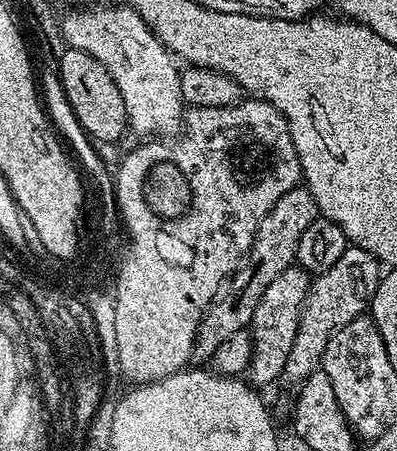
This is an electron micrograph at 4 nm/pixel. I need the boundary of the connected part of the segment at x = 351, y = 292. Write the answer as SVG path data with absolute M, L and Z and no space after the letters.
M348 246L333 270L325 270L312 279L297 326L297 338L293 338L293 350L289 350L289 362L285 362L282 375L284 381L288 380L292 386L298 386L314 372L320 371L331 333L341 330L341 326L349 326L353 318L364 315L369 300L365 292L363 296L363 284L374 286L380 279L381 265L377 257L354 246Z

